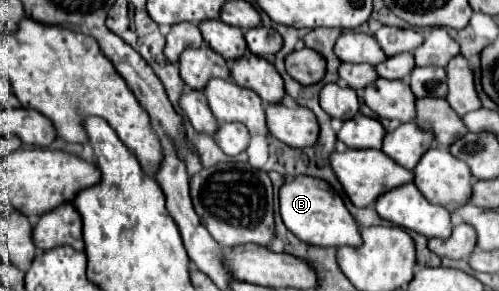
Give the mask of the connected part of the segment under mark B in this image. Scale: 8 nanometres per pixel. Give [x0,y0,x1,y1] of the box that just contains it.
[279,176,363,248]

